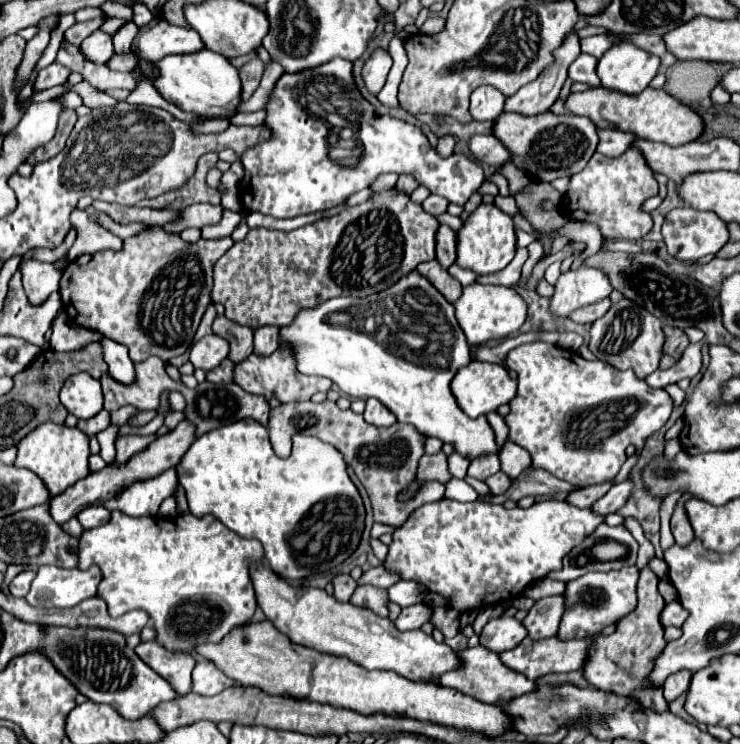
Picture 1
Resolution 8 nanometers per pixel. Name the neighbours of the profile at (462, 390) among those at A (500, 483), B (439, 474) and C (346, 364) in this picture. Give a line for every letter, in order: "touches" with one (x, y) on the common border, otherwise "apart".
A: apart
B: apart
C: touches (456, 398)

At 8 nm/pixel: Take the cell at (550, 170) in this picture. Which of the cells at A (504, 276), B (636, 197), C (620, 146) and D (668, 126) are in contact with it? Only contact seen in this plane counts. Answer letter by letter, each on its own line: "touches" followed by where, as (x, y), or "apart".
A: apart
B: touches (584, 166)
C: touches (598, 139)
D: touches (584, 117)

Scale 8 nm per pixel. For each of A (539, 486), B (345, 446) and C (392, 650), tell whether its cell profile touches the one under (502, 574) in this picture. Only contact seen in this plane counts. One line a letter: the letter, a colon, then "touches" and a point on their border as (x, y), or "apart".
A: touches (490, 503)
B: touches (416, 508)
C: apart

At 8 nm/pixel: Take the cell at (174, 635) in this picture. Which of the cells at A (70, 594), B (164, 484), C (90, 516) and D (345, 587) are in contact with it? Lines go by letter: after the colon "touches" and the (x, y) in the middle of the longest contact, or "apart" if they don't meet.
A: touches (100, 571)
B: touches (131, 515)
C: touches (102, 524)
D: apart

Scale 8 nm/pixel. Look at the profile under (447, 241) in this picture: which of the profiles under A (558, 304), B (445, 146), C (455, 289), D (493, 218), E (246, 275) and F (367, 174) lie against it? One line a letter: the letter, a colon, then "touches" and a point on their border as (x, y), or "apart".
A: apart
B: apart
C: touches (440, 264)
D: touches (456, 246)
E: touches (435, 241)
F: apart

